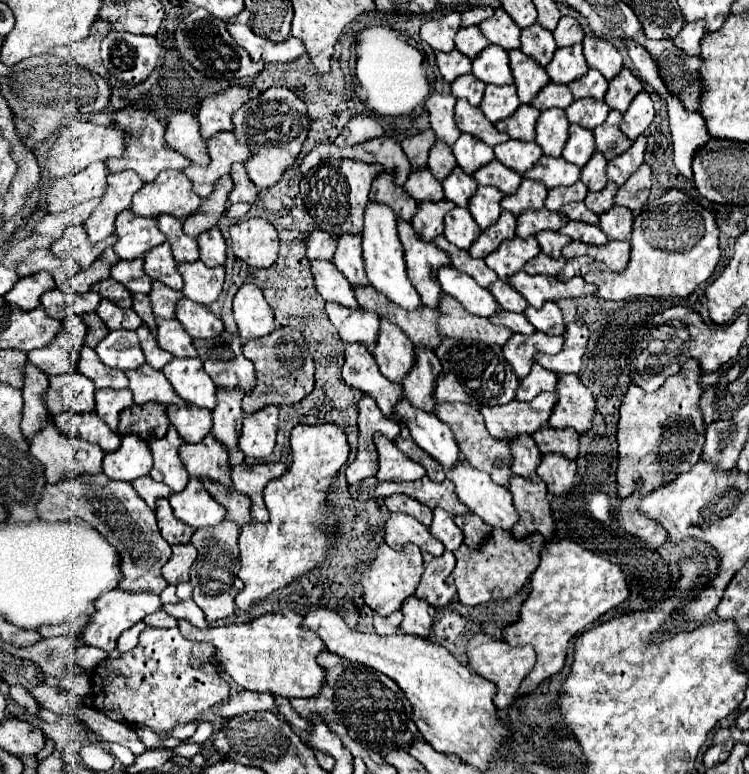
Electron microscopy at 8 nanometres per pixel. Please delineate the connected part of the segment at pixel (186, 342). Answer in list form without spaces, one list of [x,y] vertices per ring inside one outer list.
[[[157,318],[157,344],[173,356],[197,356],[191,336],[185,332],[179,320]]]

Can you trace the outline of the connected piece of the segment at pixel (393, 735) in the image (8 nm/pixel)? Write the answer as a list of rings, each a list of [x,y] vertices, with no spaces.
[[[329,650],[317,656],[317,662],[325,668],[325,684],[321,692],[313,698],[293,698],[291,706],[303,718],[309,718],[311,712],[323,714],[329,722],[341,722],[349,728],[351,738],[365,744],[367,748],[379,752],[389,748],[407,750],[419,730],[415,728],[411,716],[411,704],[403,700],[401,688],[387,676],[377,670],[371,670],[363,664],[349,662]]]

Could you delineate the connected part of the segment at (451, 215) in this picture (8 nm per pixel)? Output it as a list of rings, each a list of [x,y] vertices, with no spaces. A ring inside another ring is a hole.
[[[455,206],[451,212],[445,214],[445,232],[443,234],[451,244],[467,250],[481,234],[481,228],[473,220],[469,208]]]

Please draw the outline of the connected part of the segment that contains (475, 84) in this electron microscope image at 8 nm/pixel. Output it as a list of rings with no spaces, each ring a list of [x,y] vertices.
[[[473,74],[467,76],[459,76],[453,84],[451,84],[451,92],[455,98],[465,98],[469,100],[473,106],[479,106],[483,100],[483,90],[485,84],[481,80],[477,80]]]

